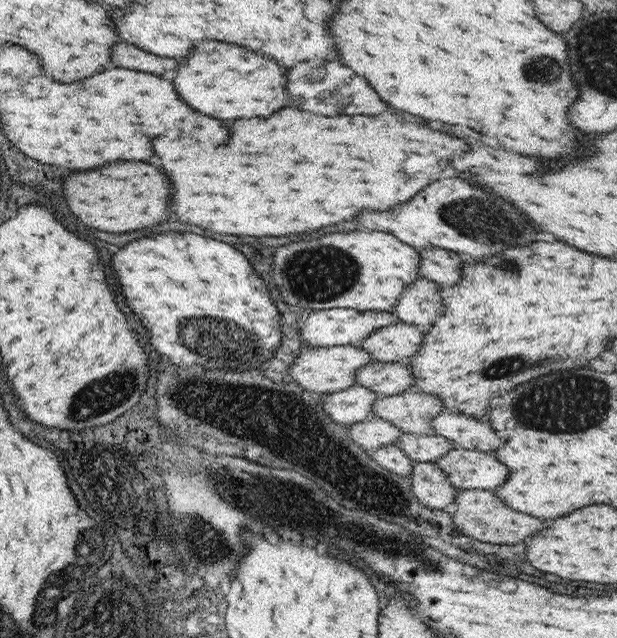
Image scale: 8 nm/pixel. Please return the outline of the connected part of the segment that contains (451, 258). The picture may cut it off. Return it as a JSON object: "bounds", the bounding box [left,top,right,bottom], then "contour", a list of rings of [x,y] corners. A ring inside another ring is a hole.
{"bounds":[418,247,461,285],"contour":[[[437,247],[418,250],[418,276],[437,285],[459,283],[461,259],[457,253]]]}

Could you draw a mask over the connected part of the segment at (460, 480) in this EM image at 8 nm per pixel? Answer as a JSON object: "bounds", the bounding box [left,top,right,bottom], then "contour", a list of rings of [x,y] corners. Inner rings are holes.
{"bounds":[434,449,509,492],"contour":[[[453,449],[446,452],[441,458],[434,460],[435,464],[445,473],[447,480],[461,491],[483,490],[493,492],[495,488],[499,488],[505,478],[509,476],[507,466],[499,464],[497,458],[493,458],[493,454],[489,452],[479,452],[476,450]]]}

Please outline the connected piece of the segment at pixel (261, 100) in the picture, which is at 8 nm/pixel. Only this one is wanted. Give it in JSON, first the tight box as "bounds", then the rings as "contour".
{"bounds":[173,42,287,120],"contour":[[[221,42],[197,44],[193,54],[179,62],[173,88],[187,106],[219,120],[233,120],[249,114],[269,116],[283,108],[287,98],[285,72],[277,62],[267,55]]]}

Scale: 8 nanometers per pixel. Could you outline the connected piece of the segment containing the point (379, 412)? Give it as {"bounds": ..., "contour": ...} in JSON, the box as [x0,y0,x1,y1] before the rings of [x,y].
{"bounds":[372,390,444,435],"contour":[[[420,390],[378,397],[372,406],[373,416],[395,425],[402,434],[433,435],[431,421],[444,411],[440,400]]]}

